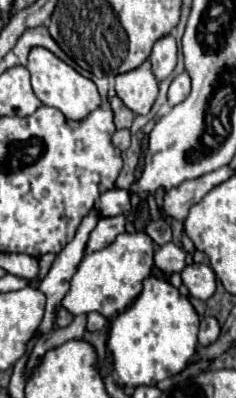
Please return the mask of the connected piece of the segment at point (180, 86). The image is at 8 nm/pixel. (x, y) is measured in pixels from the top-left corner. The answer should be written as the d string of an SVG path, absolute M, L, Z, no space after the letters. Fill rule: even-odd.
M182 72L180 76L176 76L170 84L170 90L168 90L168 104L170 106L176 106L178 102L182 102L190 92L190 76L186 72Z

